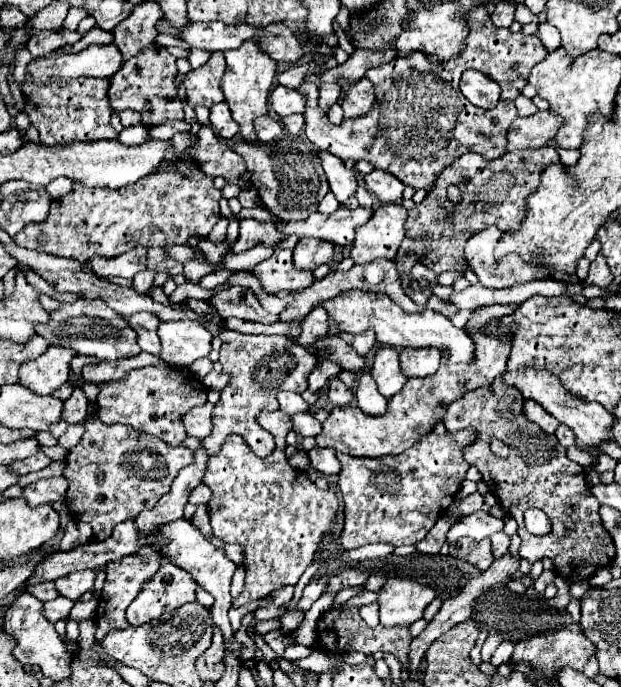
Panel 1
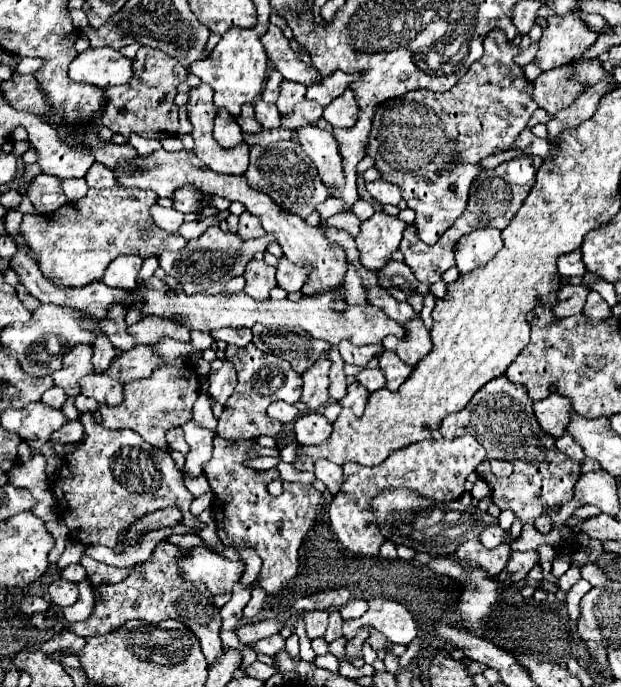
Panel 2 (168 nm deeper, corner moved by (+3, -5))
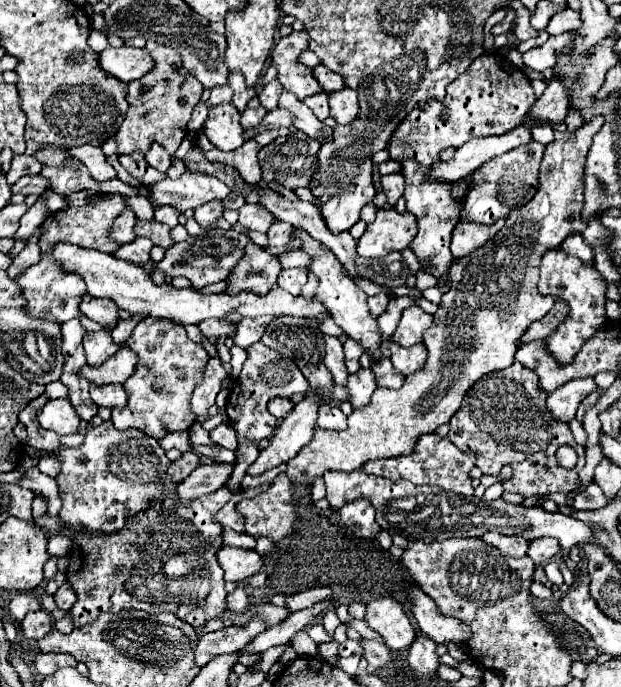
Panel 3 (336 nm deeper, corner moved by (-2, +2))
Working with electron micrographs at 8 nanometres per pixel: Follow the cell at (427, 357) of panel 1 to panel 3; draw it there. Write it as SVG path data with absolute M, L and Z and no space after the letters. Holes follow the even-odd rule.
M419 306L405 308L391 340L405 346L405 348L409 348L411 344L419 344L423 332L431 326L433 326L433 316L431 314L427 314Z

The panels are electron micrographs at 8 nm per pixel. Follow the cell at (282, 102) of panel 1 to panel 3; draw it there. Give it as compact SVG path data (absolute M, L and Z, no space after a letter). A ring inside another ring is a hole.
M253 98L249 104L247 104L247 108L245 108L245 112L241 112L241 126L243 128L253 128L253 126L257 126L259 122L261 122L261 118L267 114L267 110L261 106L261 102L257 100L257 98Z

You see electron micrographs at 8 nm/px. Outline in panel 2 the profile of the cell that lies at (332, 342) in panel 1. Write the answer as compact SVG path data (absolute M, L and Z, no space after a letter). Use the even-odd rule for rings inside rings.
M364 367L364 369L360 371L360 383L362 383L368 391L376 391L376 389L384 387L384 375L382 375L382 371L380 371L378 367L376 367L376 369Z

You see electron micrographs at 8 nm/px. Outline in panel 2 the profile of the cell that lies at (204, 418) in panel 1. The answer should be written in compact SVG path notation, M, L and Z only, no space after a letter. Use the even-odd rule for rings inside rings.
M172 427L168 431L168 447L180 453L188 453L188 443L184 441L184 431L182 427Z

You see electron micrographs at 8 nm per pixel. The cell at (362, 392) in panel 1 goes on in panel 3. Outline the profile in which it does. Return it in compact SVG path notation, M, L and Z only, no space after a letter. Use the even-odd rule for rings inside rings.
M359 368L355 374L351 374L349 382L347 382L347 388L351 392L349 402L351 402L353 408L361 408L363 404L369 404L369 398L377 388L371 368Z

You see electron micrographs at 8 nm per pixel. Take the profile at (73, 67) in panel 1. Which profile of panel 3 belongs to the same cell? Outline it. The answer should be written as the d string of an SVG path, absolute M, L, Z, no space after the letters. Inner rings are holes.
M107 48L99 54L99 64L105 72L111 76L123 80L123 82L133 82L145 76L147 72L153 70L155 62L149 56L145 48Z

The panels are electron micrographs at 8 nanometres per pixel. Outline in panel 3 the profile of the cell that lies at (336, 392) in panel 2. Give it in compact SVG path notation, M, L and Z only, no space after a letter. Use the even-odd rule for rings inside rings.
M325 336L325 366L329 368L329 372L333 374L335 384L345 386L347 384L347 370L345 370L345 362L343 362L343 344L339 338L333 336Z

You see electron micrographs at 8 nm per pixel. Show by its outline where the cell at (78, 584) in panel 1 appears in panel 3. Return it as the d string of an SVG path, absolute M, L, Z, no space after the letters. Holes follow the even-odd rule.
M65 582L57 592L55 592L55 602L57 602L57 606L61 608L61 610L71 610L71 606L75 604L75 600L77 600L77 594L73 592L73 588L69 588L69 582Z

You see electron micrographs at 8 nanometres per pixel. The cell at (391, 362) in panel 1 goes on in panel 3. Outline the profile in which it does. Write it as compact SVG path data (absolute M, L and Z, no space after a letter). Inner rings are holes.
M391 342L391 362L405 376L421 370L425 366L425 360L427 360L425 344L415 344L411 348L403 348L403 346Z

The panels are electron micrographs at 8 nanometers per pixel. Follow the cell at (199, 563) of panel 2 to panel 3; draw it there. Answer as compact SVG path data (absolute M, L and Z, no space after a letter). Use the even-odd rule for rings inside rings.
M223 546L221 552L217 552L217 560L225 572L225 580L235 584L245 582L247 578L257 574L263 566L263 558L255 550L233 546Z

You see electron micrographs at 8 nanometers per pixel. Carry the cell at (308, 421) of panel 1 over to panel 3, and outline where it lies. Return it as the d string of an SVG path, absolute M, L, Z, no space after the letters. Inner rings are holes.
M329 404L325 408L319 408L317 426L325 430L345 430L347 428L347 416L341 412L337 404Z

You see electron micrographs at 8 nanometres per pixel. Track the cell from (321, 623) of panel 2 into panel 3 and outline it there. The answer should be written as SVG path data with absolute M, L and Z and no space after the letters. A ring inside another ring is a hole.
M251 618L251 622L245 628L237 628L237 626L229 626L229 628L221 628L217 632L205 634L199 640L199 646L195 650L195 664L201 668L205 666L211 658L219 656L219 654L229 654L229 652L239 652L241 648L245 648L245 644L249 640L253 640L257 634L261 634L265 630L265 622L261 618Z

